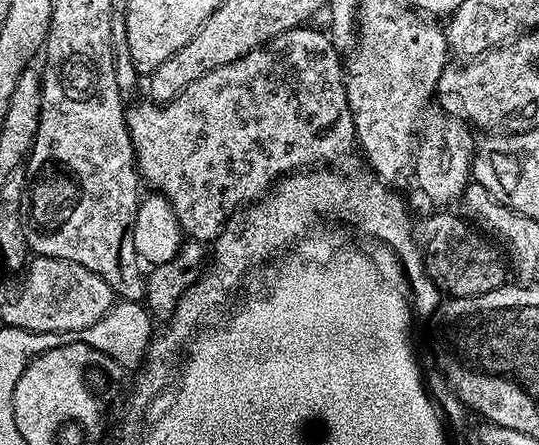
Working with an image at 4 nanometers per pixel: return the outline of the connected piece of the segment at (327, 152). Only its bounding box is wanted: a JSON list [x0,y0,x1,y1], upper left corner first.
[125,25,357,244]

